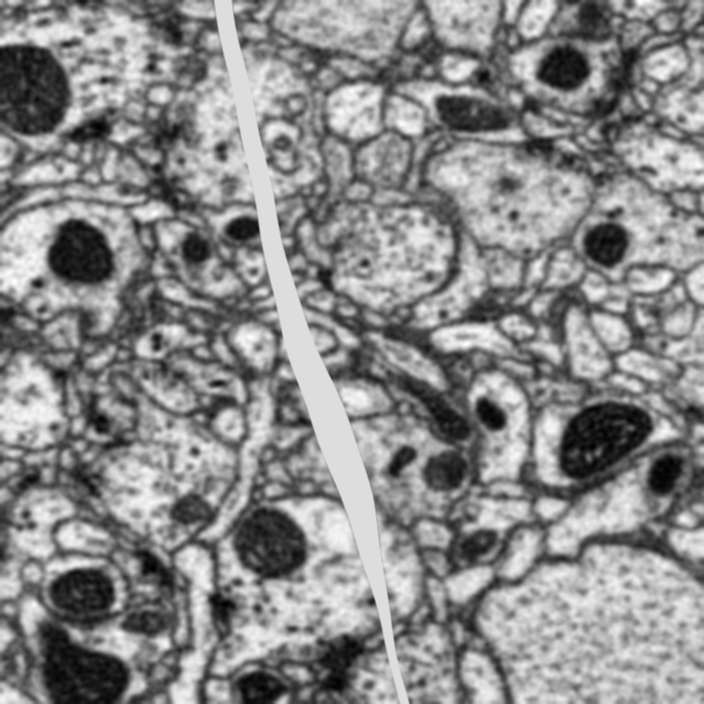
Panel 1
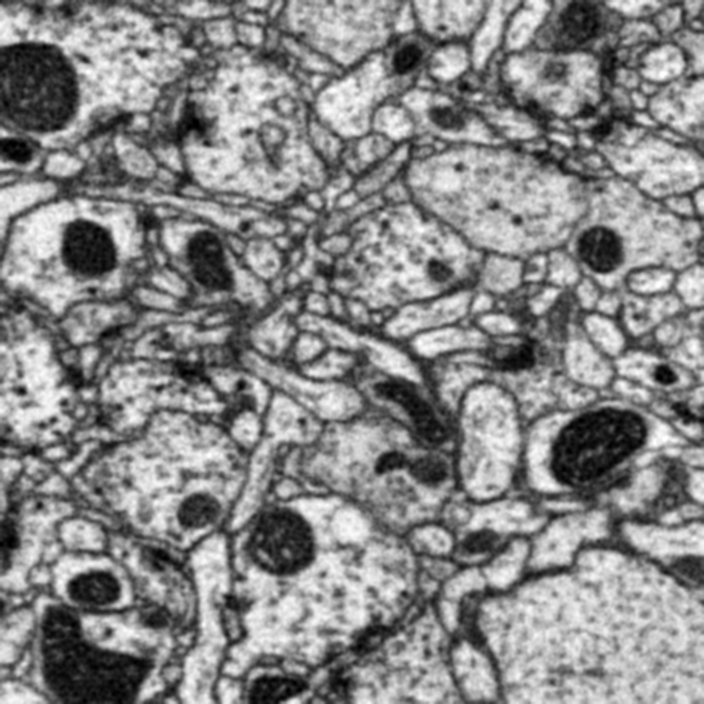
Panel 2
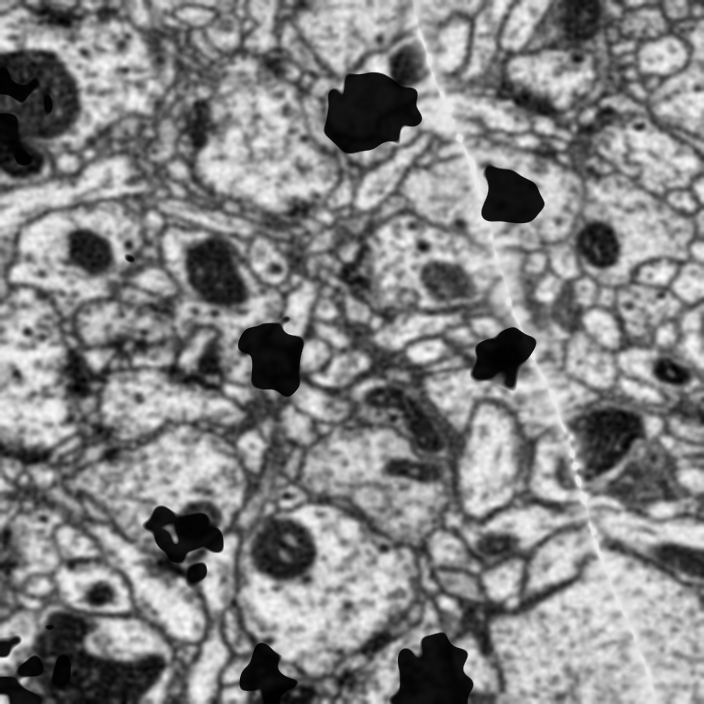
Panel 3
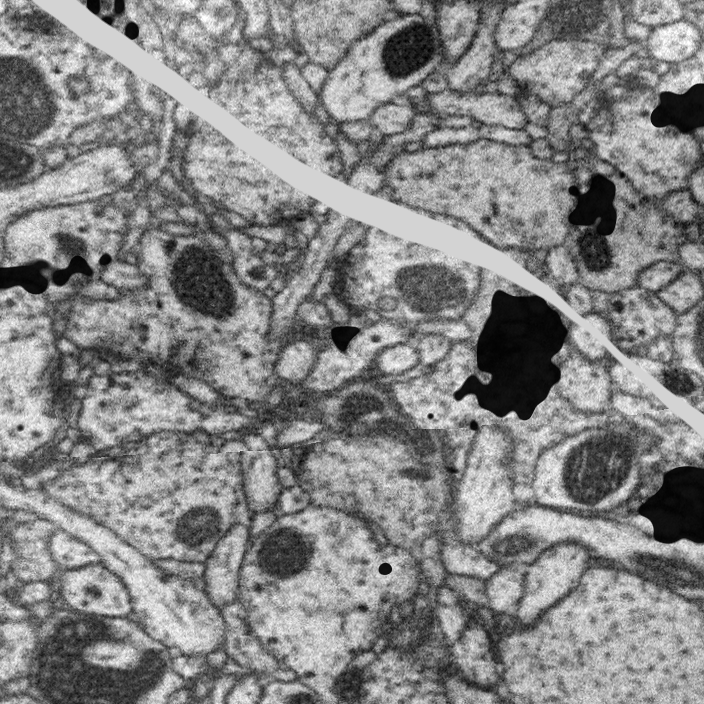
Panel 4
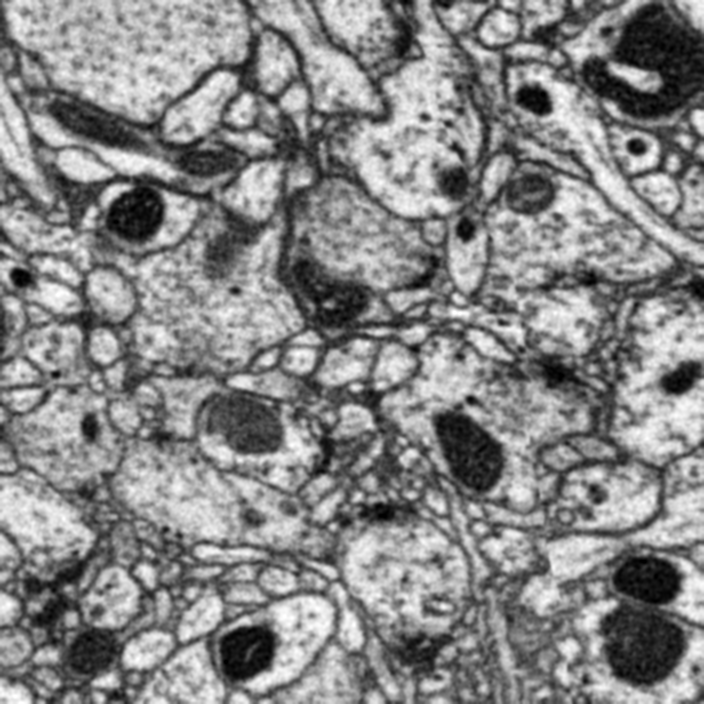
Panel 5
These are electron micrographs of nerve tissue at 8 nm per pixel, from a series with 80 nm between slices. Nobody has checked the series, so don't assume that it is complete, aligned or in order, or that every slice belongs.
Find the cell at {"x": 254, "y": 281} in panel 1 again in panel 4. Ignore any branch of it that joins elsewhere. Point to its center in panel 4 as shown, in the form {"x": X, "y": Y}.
{"x": 253, "y": 272}

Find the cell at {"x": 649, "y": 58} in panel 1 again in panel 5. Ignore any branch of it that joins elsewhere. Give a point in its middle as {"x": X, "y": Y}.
{"x": 0, "y": 609}

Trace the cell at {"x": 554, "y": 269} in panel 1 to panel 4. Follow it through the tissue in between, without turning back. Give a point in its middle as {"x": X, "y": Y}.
{"x": 561, "y": 265}

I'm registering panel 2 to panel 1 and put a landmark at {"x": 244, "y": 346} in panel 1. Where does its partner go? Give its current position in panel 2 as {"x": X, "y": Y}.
{"x": 257, "y": 343}

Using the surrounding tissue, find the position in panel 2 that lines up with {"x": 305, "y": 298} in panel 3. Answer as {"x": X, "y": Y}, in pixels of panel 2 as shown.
{"x": 303, "y": 291}

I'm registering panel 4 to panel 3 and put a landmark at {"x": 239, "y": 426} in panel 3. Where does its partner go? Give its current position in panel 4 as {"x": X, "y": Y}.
{"x": 221, "y": 428}

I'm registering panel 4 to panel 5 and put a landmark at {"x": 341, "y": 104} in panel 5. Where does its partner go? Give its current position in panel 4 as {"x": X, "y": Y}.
{"x": 406, "y": 616}

